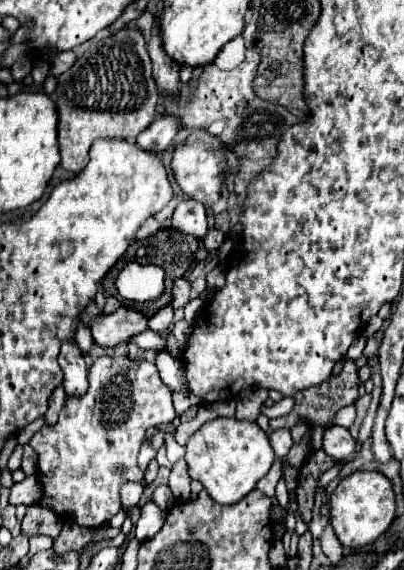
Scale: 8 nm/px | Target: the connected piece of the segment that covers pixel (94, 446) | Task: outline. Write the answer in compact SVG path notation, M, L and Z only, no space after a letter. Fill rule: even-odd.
M99 357L99 359L95 359L93 367L89 369L89 389L87 389L87 393L85 393L83 397L71 397L71 399L67 399L65 407L63 407L61 413L59 413L57 425L53 425L53 427L43 427L43 429L37 431L37 433L33 435L33 439L29 441L29 445L35 449L35 453L37 453L37 457L39 457L39 461L37 461L37 477L39 477L39 483L41 483L41 487L43 487L43 497L41 497L39 505L51 509L55 515L59 515L59 517L63 517L63 519L69 519L69 521L73 521L73 523L77 523L77 525L81 525L81 527L97 529L97 527L101 527L103 523L109 523L109 521L115 517L115 513L121 509L121 501L119 501L121 485L127 483L127 481L143 481L143 473L141 473L141 469L137 467L137 455L139 455L139 447L141 447L141 441L143 441L147 429L153 427L153 425L159 425L159 423L171 423L171 421L175 419L175 415L177 415L177 413L175 413L175 409L173 409L171 391L169 391L169 387L161 381L161 377L159 377L159 373L157 373L157 367L155 367L153 363L147 363L147 361L141 361L141 359L133 359L133 361L131 361L131 359L127 359L127 357ZM117 465L125 465L125 471L123 471L123 473L117 473L117 471L115 471Z

